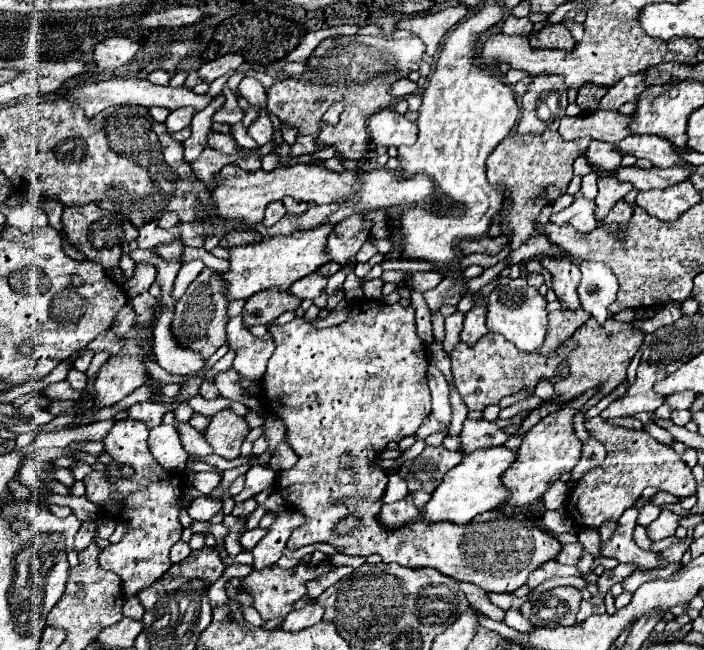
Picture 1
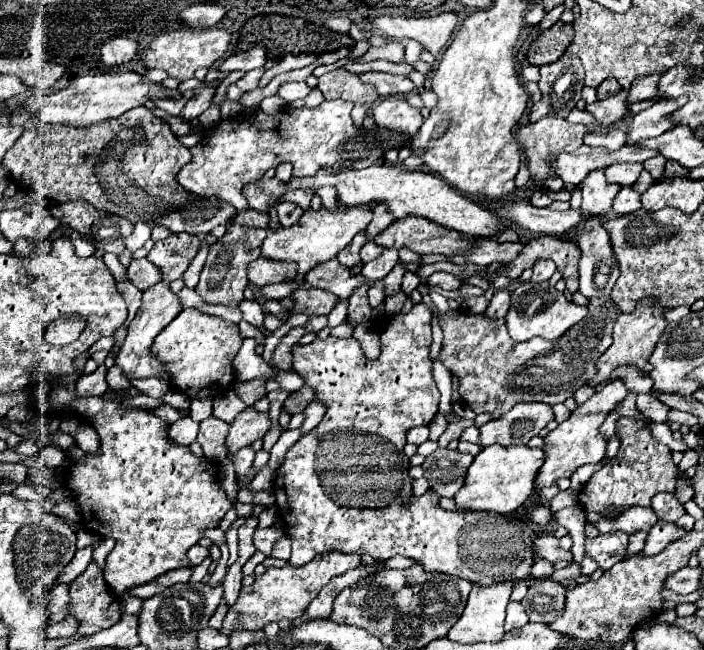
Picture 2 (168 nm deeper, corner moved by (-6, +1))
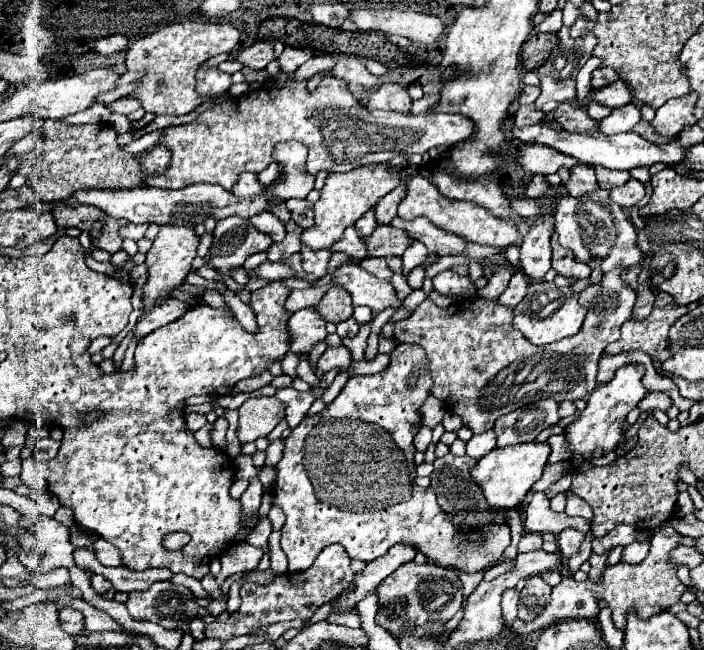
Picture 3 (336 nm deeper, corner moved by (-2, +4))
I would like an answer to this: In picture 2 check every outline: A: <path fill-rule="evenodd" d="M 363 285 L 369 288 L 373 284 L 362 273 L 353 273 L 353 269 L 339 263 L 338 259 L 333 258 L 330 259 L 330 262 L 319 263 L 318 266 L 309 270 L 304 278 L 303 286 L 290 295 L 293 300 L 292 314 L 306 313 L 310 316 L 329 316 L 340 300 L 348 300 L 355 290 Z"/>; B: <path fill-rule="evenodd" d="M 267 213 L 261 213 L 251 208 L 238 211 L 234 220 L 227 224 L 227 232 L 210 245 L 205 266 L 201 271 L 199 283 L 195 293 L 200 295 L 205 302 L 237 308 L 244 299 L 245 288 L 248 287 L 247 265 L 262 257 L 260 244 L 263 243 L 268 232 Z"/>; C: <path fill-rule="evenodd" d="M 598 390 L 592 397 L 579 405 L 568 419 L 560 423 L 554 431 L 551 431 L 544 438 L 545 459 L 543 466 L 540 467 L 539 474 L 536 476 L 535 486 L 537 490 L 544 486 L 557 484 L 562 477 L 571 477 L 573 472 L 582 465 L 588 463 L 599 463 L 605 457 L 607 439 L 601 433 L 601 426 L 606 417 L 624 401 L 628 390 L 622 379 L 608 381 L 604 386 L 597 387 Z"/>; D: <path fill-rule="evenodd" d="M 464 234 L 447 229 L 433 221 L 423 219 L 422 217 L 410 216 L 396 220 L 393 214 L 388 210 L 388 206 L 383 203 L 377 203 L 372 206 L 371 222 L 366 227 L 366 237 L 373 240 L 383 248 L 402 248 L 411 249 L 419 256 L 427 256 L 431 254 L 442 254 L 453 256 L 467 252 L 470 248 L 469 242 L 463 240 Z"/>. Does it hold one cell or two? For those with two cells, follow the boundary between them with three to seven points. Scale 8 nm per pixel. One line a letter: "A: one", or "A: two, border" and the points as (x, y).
A: two, border (302, 286), (329, 290), (339, 300)
B: two, border (232, 222), (254, 228), (262, 227), (267, 229)
C: one
D: two, border (396, 220), (383, 230), (371, 239)

